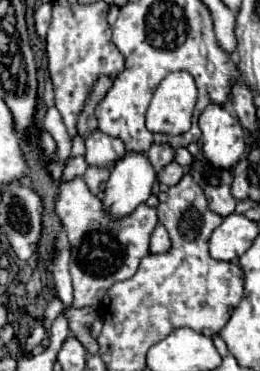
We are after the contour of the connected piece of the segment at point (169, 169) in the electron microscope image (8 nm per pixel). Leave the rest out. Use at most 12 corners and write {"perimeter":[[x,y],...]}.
{"perimeter":[[175,161],[157,173],[167,187],[179,183],[183,177],[181,165]]}

